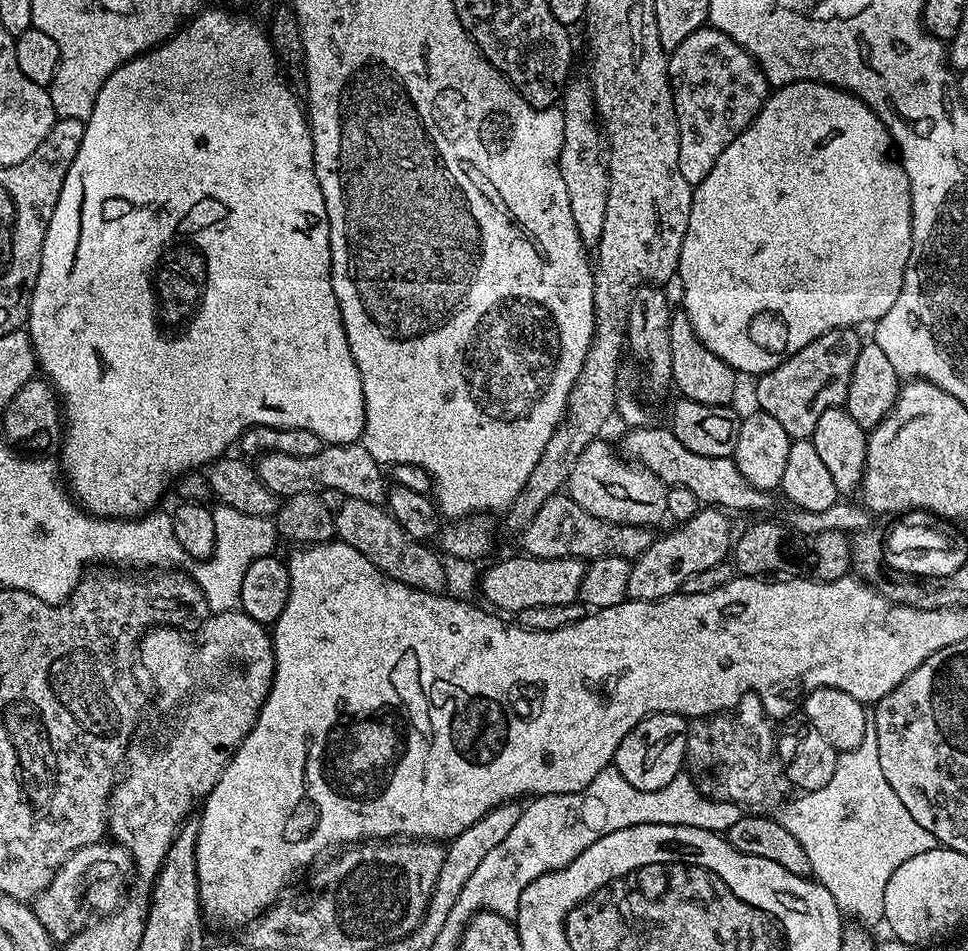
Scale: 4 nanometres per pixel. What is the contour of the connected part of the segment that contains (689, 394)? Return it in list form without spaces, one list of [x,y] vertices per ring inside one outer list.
[[[682,310],[672,313],[670,322],[670,370],[672,384],[680,391],[679,395],[686,400],[702,402],[706,406],[731,405],[736,396],[736,379],[738,373],[714,350],[706,350],[706,346],[696,337],[690,318]]]

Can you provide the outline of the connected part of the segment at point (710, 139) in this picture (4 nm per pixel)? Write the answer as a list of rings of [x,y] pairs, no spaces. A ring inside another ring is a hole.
[[[705,26],[694,30],[682,46],[673,50],[668,58],[668,78],[672,82],[672,97],[676,107],[676,121],[678,122],[678,170],[682,170],[682,178],[690,185],[698,185],[714,170],[714,162],[744,132],[744,127],[760,113],[765,100],[770,95],[770,85],[764,72],[760,69],[753,56],[734,38],[722,34],[718,29]]]

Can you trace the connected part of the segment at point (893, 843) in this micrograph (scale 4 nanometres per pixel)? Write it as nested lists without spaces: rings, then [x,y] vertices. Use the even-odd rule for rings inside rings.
[[[869,726],[866,730],[866,738],[862,738],[862,742],[857,748],[839,753],[834,778],[830,778],[830,782],[826,782],[826,786],[822,790],[806,792],[797,797],[796,801],[794,801],[795,799],[791,801],[791,804],[793,803],[792,812],[782,816],[782,823],[786,826],[786,830],[790,830],[790,834],[794,834],[794,838],[798,838],[798,842],[802,842],[802,848],[806,850],[806,856],[810,858],[812,876],[823,884],[826,890],[830,890],[834,902],[840,907],[840,911],[845,917],[853,916],[851,918],[853,921],[865,926],[881,923],[884,920],[884,907],[886,906],[886,886],[890,882],[894,870],[898,870],[898,866],[902,866],[902,862],[914,858],[914,854],[926,854],[926,850],[937,847],[937,843],[930,834],[930,830],[922,830],[922,826],[918,826],[918,822],[914,822],[914,818],[910,818],[906,806],[902,806],[902,802],[898,802],[898,794],[894,794],[894,790],[890,790],[890,782],[886,782],[886,778],[882,774],[882,765],[878,762],[878,738],[875,727]]]

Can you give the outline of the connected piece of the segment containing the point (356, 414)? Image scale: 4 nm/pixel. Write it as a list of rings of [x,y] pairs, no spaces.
[[[209,7],[201,10],[187,21],[171,38],[163,44],[156,45],[150,52],[133,56],[127,64],[120,65],[106,78],[98,98],[94,102],[94,110],[88,115],[82,134],[82,146],[78,146],[78,154],[66,174],[66,182],[62,186],[62,194],[58,198],[58,206],[54,206],[54,218],[50,218],[50,226],[46,230],[42,262],[38,282],[32,291],[32,301],[26,321],[26,331],[32,339],[32,348],[36,352],[39,371],[50,381],[62,405],[62,443],[59,445],[58,464],[62,476],[70,485],[70,495],[89,516],[105,518],[139,518],[155,509],[156,504],[164,496],[164,491],[173,487],[177,477],[184,472],[203,469],[214,460],[221,459],[228,447],[235,445],[240,435],[254,426],[270,426],[271,428],[297,428],[298,430],[314,430],[325,445],[355,444],[364,434],[364,395],[362,394],[362,378],[354,356],[350,354],[350,342],[346,338],[346,330],[342,322],[342,314],[338,306],[338,298],[332,285],[332,255],[330,254],[330,222],[326,214],[326,202],[322,198],[322,186],[318,186],[318,174],[314,170],[314,154],[312,153],[312,129],[308,126],[306,108],[298,101],[297,93],[288,86],[280,65],[276,63],[276,55],[272,52],[272,43],[268,40],[267,31],[255,19],[247,20],[244,14],[237,14],[223,7]]]

